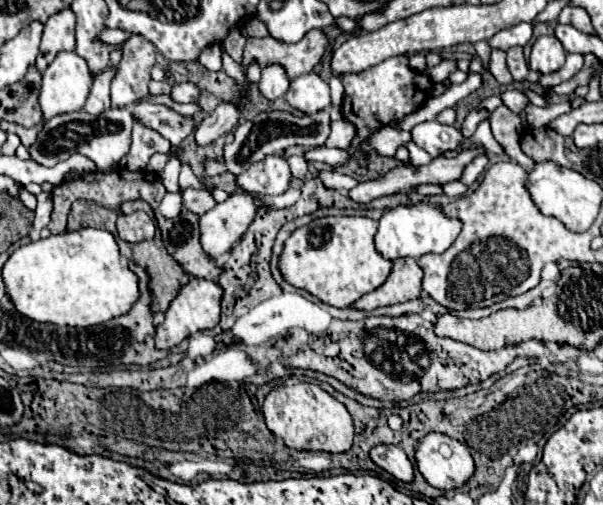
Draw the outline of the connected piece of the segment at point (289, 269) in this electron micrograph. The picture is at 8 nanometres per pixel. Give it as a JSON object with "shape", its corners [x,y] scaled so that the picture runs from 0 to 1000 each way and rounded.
{"shape":[[[602,428],[526,432],[476,471],[463,507],[463,535],[483,566],[509,574],[546,606],[575,610],[602,582],[629,570],[648,539],[652,523],[622,495],[622,459],[625,440]]]}

